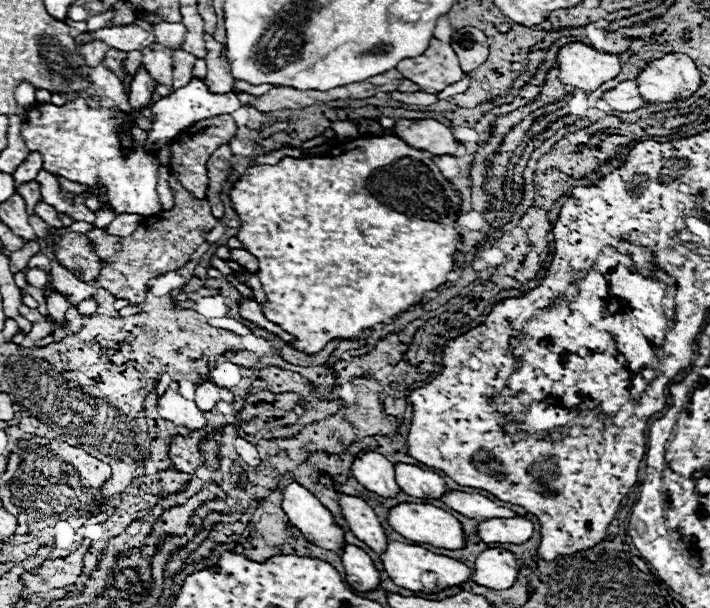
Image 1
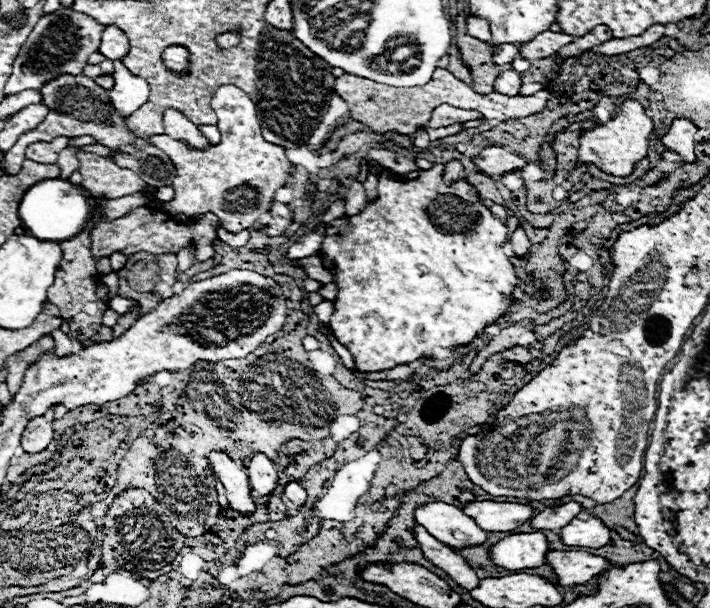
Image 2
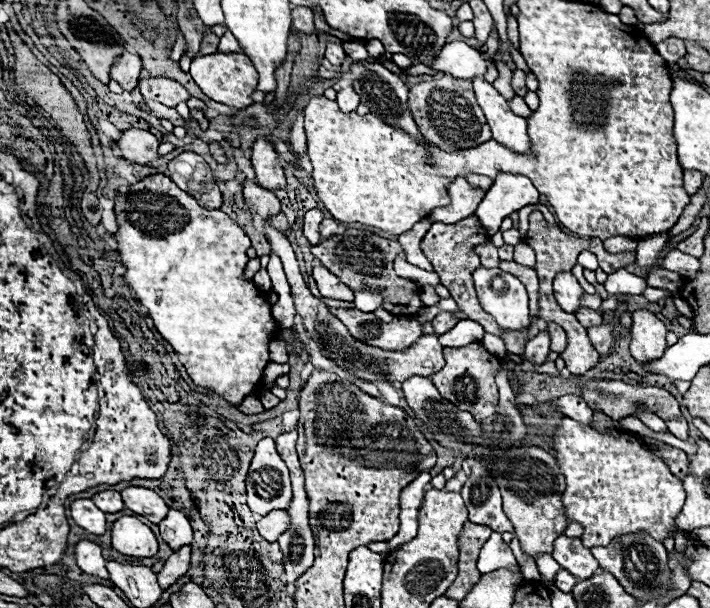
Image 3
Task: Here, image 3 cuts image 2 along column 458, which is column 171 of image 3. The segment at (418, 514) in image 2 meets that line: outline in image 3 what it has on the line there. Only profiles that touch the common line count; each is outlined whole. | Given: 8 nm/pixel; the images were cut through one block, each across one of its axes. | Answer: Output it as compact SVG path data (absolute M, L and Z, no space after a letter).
M180 510L168 512L168 516L160 522L160 534L172 550L182 548L182 546L190 546L192 536L194 536L194 532L190 530L190 520Z

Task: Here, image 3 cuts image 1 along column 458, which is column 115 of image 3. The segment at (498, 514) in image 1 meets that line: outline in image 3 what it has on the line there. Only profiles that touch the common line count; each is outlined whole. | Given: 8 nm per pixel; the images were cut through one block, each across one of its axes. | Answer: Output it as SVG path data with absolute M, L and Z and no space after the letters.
M106 490L106 492L100 492L92 498L92 502L102 510L102 512L120 512L124 508L124 502L122 502L122 496L120 492L114 492L114 490Z

